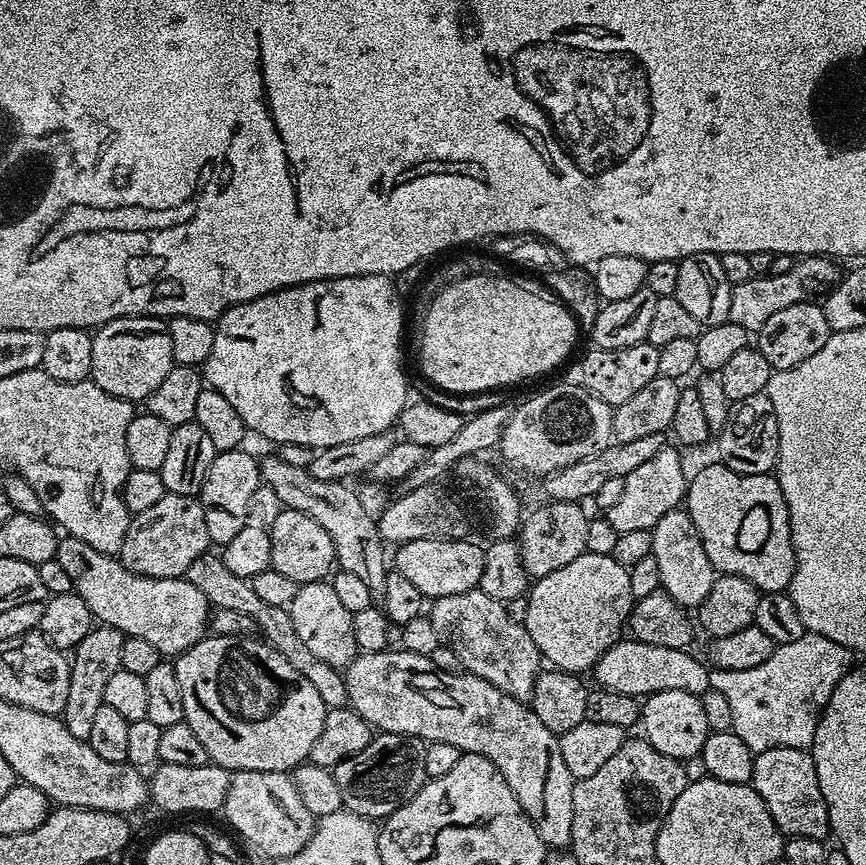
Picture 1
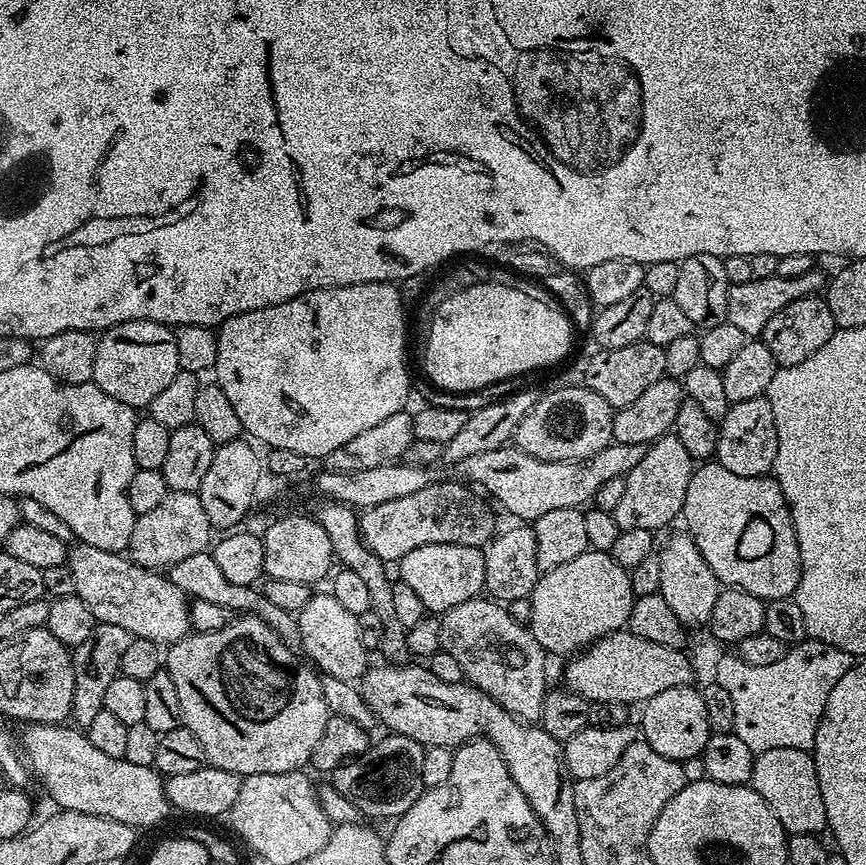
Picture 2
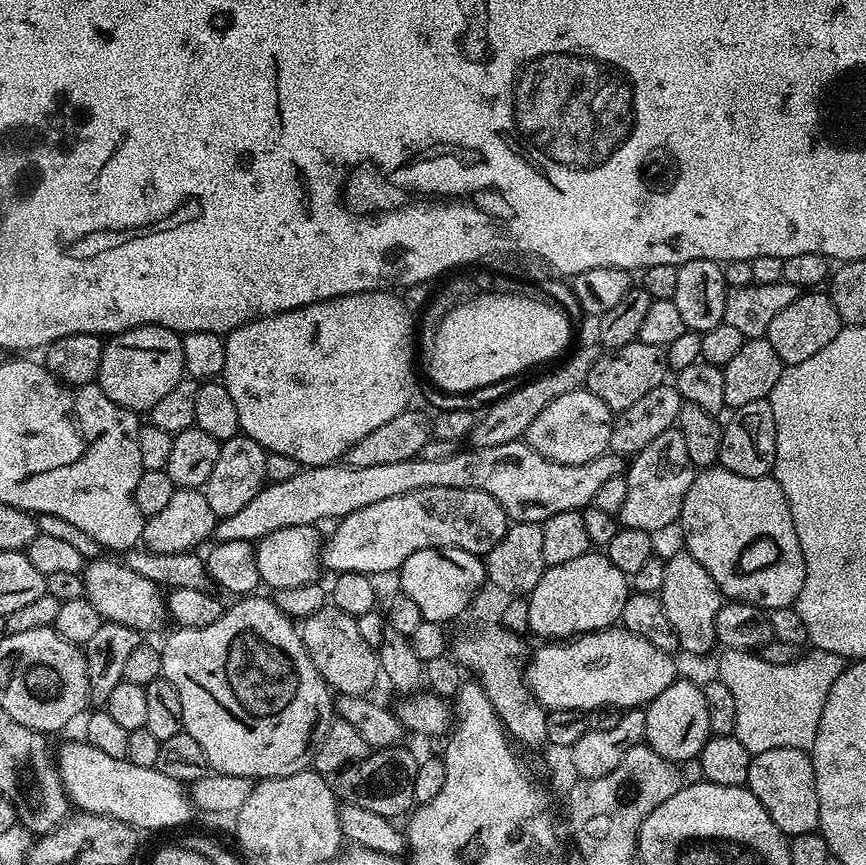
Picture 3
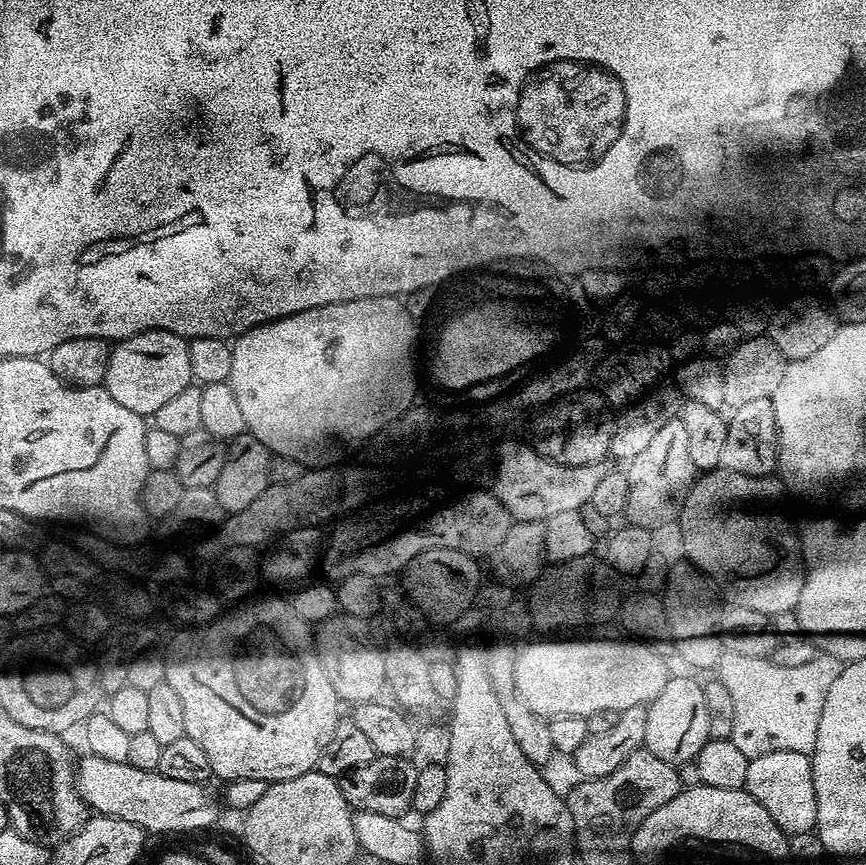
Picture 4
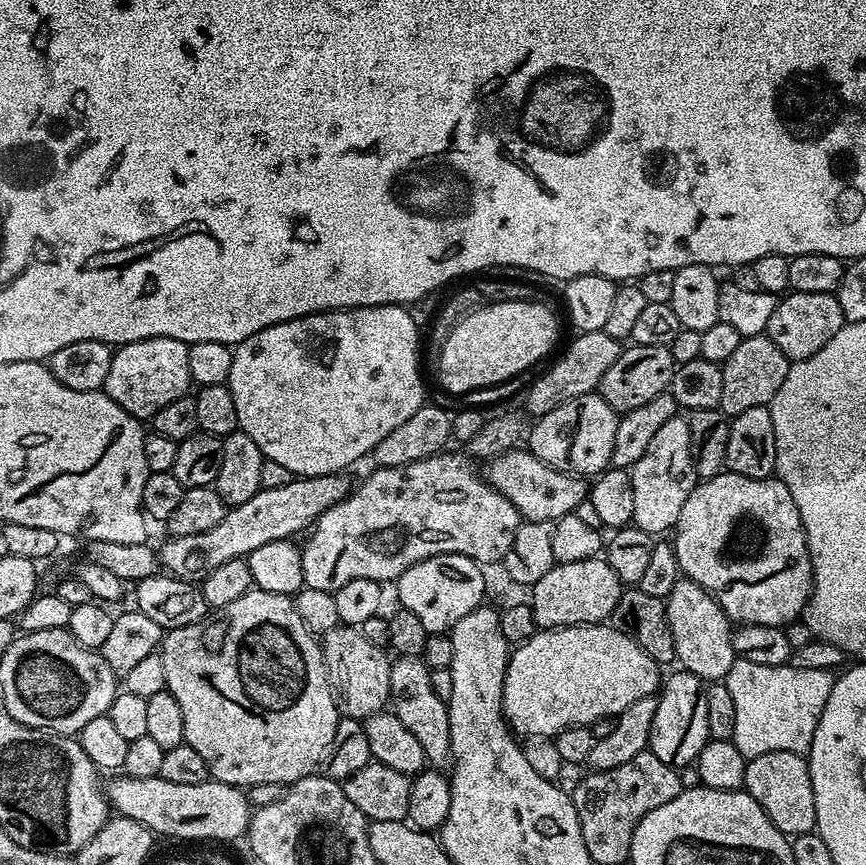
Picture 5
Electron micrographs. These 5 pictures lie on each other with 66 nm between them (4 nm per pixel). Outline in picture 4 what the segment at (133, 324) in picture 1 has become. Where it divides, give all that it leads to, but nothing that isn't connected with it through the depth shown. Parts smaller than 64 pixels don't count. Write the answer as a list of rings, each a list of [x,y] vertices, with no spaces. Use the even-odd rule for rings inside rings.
[[[150,330],[111,345],[102,387],[114,402],[150,418],[165,402],[193,383],[188,340],[173,332]]]

